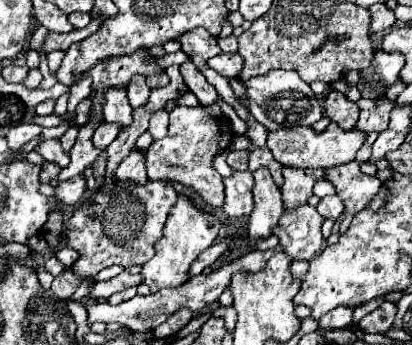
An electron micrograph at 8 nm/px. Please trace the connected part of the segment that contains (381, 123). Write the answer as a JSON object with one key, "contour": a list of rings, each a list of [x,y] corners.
{"contour":[[[382,97],[380,103],[368,111],[360,111],[360,119],[356,123],[356,129],[358,131],[364,131],[364,133],[382,133],[386,127],[388,127],[388,119],[390,119],[390,111],[396,107],[394,101]]]}

